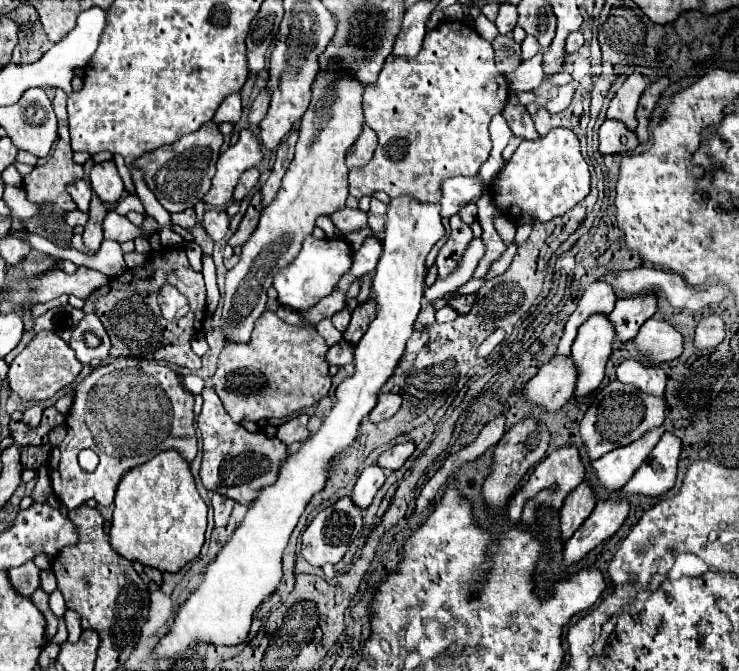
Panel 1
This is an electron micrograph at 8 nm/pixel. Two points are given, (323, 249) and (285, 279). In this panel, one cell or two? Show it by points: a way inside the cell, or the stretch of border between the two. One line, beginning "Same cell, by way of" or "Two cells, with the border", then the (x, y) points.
Same cell, by way of (286, 288), (282, 282)

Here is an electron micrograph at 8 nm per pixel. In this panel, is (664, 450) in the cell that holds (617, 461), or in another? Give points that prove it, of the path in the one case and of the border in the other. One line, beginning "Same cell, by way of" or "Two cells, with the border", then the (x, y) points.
Two cells, with the border (620, 490), (633, 478), (634, 472), (640, 468), (642, 462), (651, 454), (654, 446), (656, 446), (658, 440), (660, 440), (665, 432)

